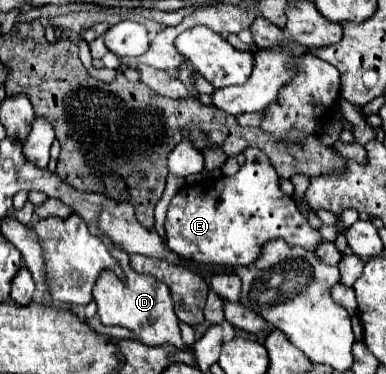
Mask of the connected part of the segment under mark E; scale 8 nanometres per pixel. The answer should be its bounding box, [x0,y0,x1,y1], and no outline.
[164,146,322,266]

